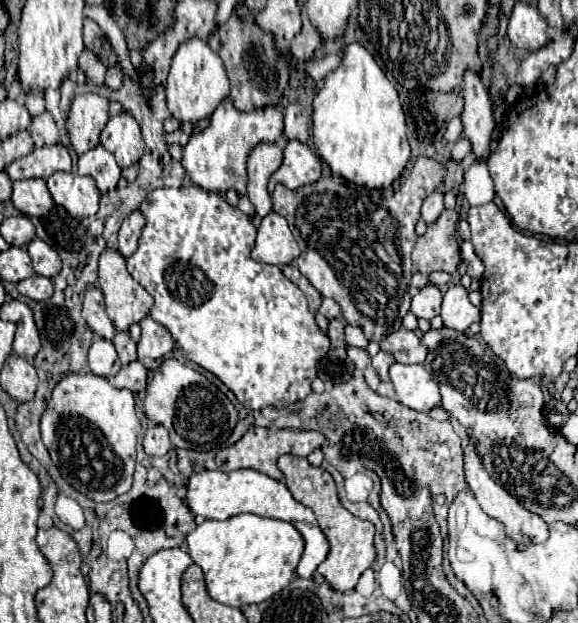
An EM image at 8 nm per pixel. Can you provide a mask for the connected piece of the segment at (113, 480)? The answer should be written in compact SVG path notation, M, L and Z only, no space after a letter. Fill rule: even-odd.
M69 373L63 377L57 383L51 403L47 405L47 411L41 419L43 443L49 449L53 465L73 489L93 501L113 501L131 489L135 469L135 441L139 429L141 423L135 413L133 393L127 389L115 389L105 377L97 377L93 373Z

